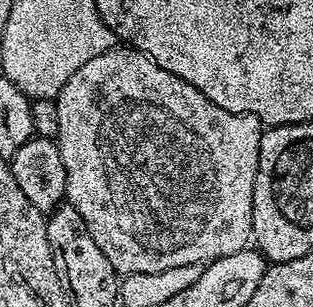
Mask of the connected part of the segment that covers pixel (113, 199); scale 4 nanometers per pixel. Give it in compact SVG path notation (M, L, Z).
M113 47L102 55L84 63L70 77L66 87L54 98L58 107L58 135L56 146L62 155L62 167L66 167L66 201L82 215L94 243L102 247L102 255L110 259L117 274L153 273L166 271L170 267L186 267L187 265L203 266L219 257L234 255L238 251L249 248L252 241L252 200L254 199L254 183L258 175L258 151L260 150L260 134L262 122L249 113L226 111L226 107L218 107L198 87L186 83L178 75L158 67L154 59L131 47Z

